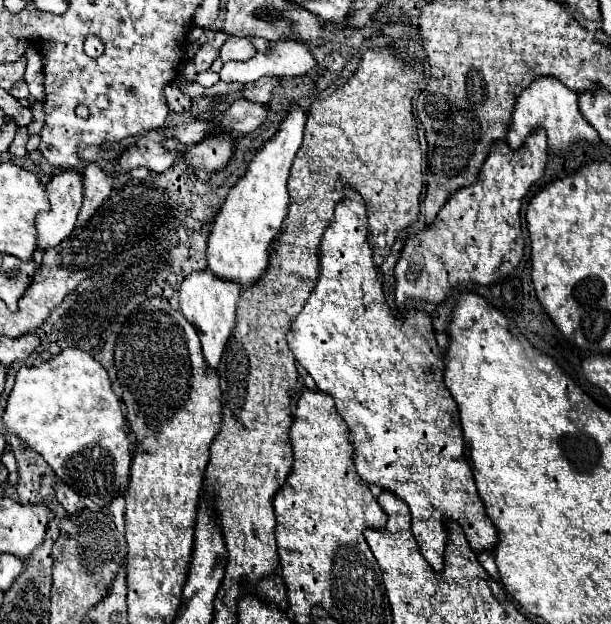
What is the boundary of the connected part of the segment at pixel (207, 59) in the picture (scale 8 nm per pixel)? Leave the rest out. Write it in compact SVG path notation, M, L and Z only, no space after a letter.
M218 31L218 33L214 33L214 37L212 37L208 43L204 43L204 45L200 47L200 51L192 57L194 63L196 63L196 71L198 71L198 73L204 71L204 69L208 69L208 67L214 63L214 59L220 55L220 49L222 49L222 45L224 45L224 41L226 41L228 37L230 37L228 33Z

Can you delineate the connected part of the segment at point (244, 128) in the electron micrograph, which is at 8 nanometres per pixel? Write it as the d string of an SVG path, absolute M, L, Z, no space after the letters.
M244 97L236 99L228 109L214 117L214 123L222 129L230 129L230 133L254 133L266 119L270 109L262 103L248 101Z

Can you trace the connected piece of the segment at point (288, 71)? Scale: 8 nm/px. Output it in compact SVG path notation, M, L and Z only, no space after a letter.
M278 41L272 43L270 53L256 53L250 61L244 63L224 63L220 69L220 79L226 83L252 83L264 75L304 77L316 63L318 61L310 53L308 45L302 45L298 41Z

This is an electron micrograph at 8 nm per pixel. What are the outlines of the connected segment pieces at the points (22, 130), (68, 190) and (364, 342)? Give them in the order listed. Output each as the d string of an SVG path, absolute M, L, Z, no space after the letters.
M18 127L16 137L14 137L8 153L14 155L14 157L24 157L24 155L28 153L28 151L26 151L26 143L28 143L28 129L26 129L26 127Z
M76 169L62 171L52 177L46 185L52 209L48 213L40 213L36 221L38 229L38 249L56 247L64 241L76 227L76 217L82 207L84 197L84 177Z
M346 189L346 201L340 201L334 213L334 219L322 237L318 283L312 297L308 297L304 309L294 319L288 343L296 361L310 373L318 389L334 399L340 417L348 425L358 475L366 483L378 485L406 501L412 513L412 533L420 551L432 569L442 573L448 519L456 521L464 529L474 553L494 549L498 543L498 531L486 515L484 503L476 491L472 469L464 457L458 405L444 385L444 355L436 343L432 319L425 311L414 308L406 309L404 315L397 318L388 309L366 239L368 219L362 197L354 189Z

